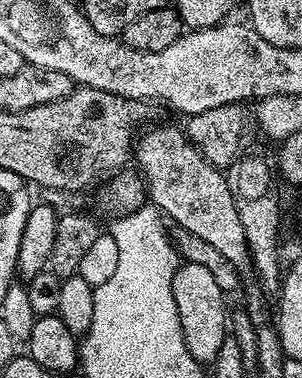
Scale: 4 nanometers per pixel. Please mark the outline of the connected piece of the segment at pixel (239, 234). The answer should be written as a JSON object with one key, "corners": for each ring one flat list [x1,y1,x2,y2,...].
{"corners":[[159,124,156,128,150,128,138,137,133,148,133,160,139,163,137,168,143,177,150,203,172,225,180,224,178,227,182,231,209,242,224,258,229,258,240,277,251,276,251,252,226,175,203,157,202,151,192,144,182,127]]}

